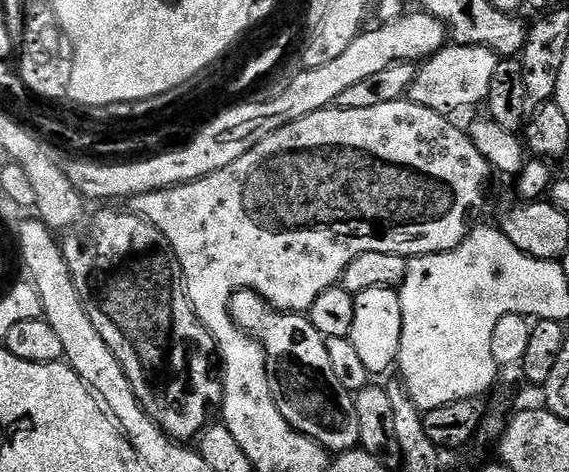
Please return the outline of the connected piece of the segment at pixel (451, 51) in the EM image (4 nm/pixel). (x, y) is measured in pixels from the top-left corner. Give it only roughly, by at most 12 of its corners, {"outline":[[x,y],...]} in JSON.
{"outline":[[447,43],[415,73],[408,98],[455,114],[487,99],[500,57]]}

